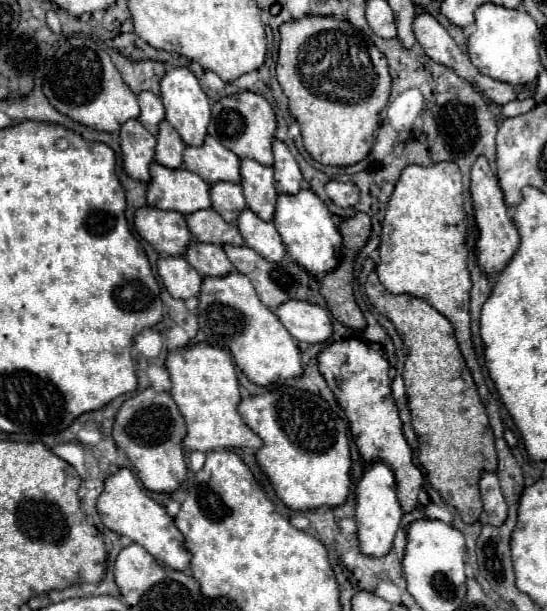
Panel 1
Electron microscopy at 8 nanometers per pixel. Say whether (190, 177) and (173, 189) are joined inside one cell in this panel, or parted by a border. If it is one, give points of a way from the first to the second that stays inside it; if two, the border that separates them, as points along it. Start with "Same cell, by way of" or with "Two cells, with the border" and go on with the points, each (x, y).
Same cell, by way of (184, 188)

